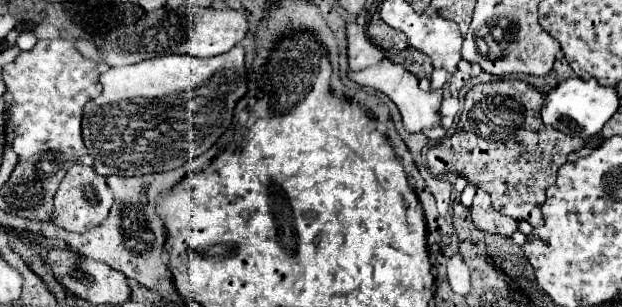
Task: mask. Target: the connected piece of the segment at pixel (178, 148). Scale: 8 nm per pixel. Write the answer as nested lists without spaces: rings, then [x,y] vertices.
[[[233,47],[229,53],[209,59],[193,55],[167,55],[141,61],[127,67],[111,67],[99,75],[103,93],[85,105],[83,141],[89,155],[95,159],[95,171],[103,177],[123,175],[137,177],[147,173],[163,173],[177,169],[197,155],[203,155],[231,125],[235,103],[247,91],[247,75],[243,69],[243,47]]]

